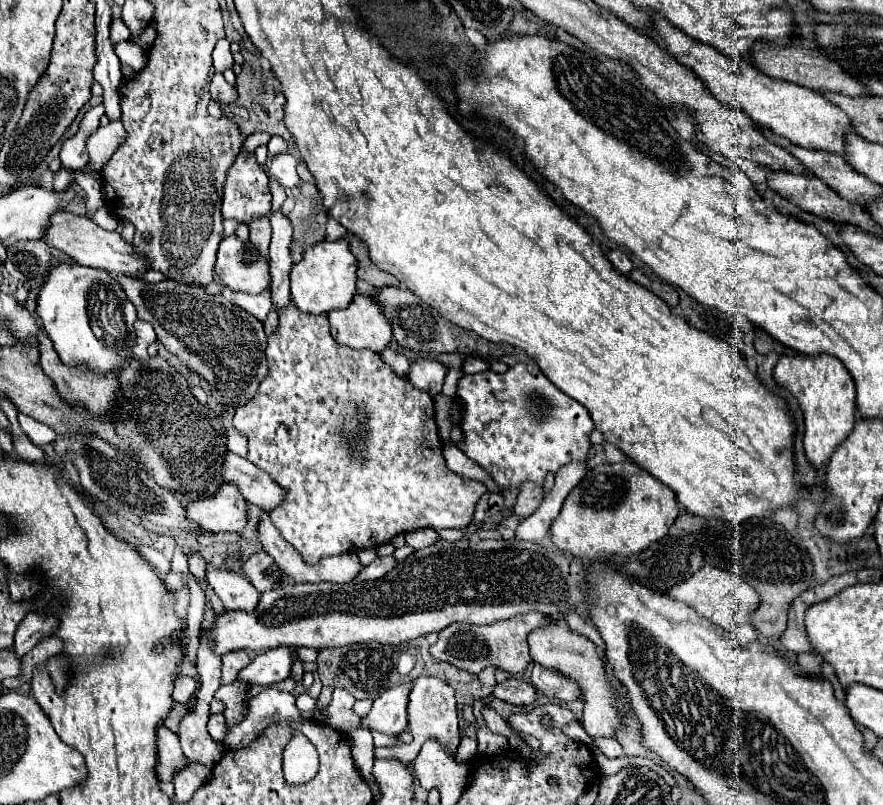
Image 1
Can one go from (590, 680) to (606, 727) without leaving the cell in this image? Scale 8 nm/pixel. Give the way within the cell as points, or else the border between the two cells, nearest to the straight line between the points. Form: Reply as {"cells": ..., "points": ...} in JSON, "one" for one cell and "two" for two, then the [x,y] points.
{"cells":"one","points":[[599,704]]}

